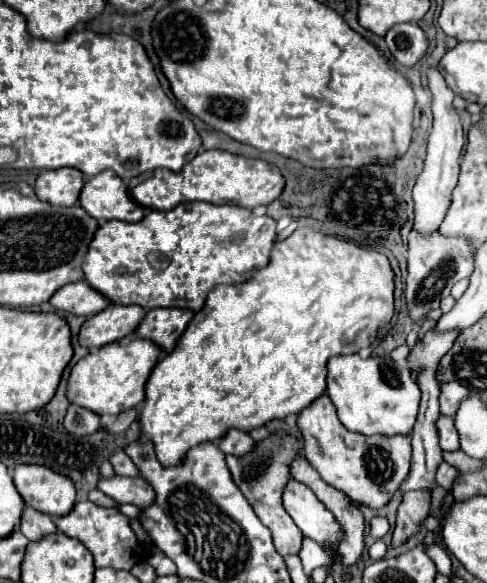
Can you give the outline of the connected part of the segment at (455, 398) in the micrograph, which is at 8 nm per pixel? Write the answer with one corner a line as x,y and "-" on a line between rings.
451,381
451,383
441,383
443,391
441,391
441,397
439,397
439,403
441,403
441,415
447,415
447,417
455,417
455,411
459,409
459,405
469,397
469,391

